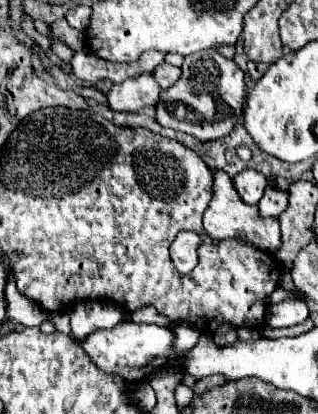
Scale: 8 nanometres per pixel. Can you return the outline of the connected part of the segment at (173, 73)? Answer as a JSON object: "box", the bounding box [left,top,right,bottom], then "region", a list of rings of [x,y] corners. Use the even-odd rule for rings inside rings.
{"box":[152,63,180,89],"region":[[[162,63],[162,65],[158,65],[158,67],[152,71],[152,75],[154,75],[154,79],[158,81],[158,85],[160,85],[162,89],[168,89],[170,85],[174,85],[174,83],[178,81],[178,77],[180,77],[180,67],[172,67],[172,65],[168,65],[168,63]]]}

